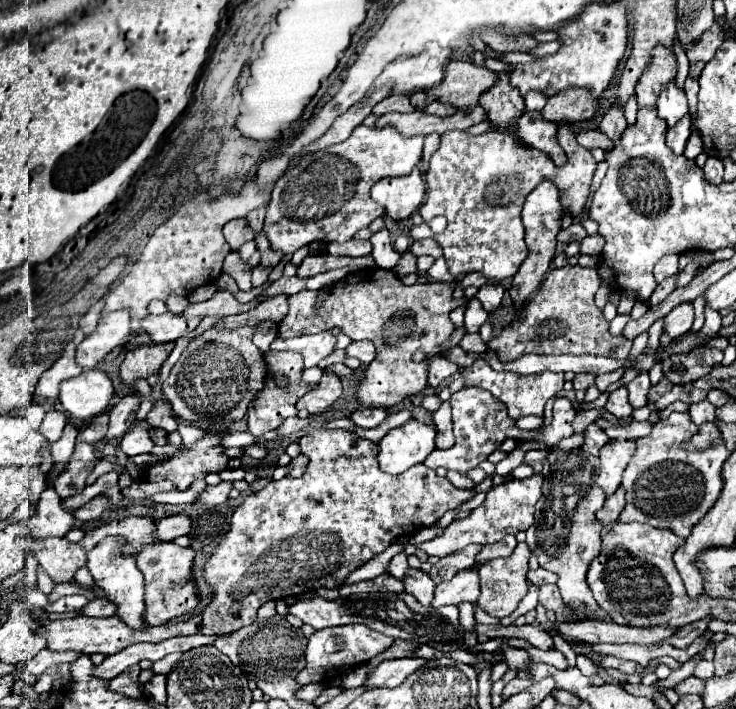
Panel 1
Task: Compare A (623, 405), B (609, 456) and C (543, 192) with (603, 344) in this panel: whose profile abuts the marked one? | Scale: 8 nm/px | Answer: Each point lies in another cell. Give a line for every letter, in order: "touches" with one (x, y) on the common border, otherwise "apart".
A: apart
B: apart
C: touches (535, 291)

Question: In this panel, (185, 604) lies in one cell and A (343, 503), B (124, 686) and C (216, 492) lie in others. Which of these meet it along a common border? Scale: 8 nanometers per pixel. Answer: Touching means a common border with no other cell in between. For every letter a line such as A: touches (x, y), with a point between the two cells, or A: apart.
A: touches (166, 622)
B: apart
C: apart

